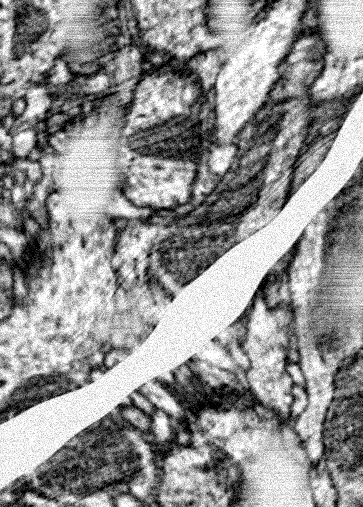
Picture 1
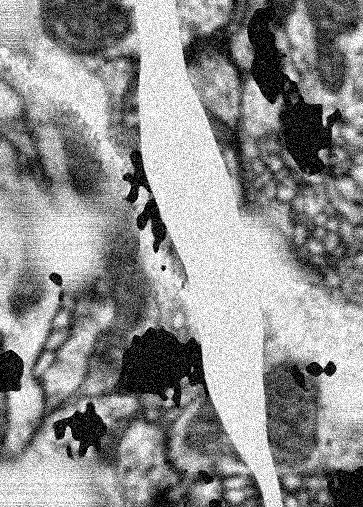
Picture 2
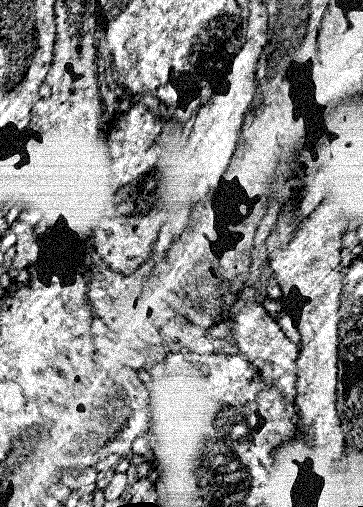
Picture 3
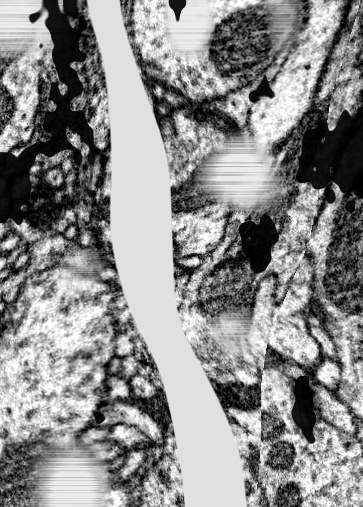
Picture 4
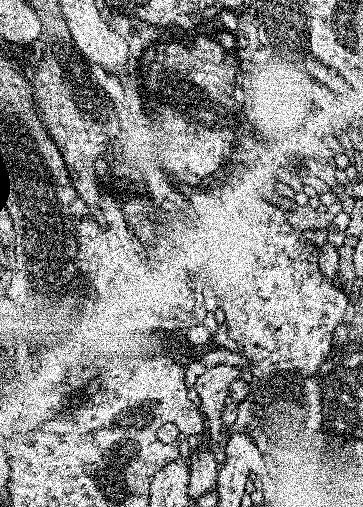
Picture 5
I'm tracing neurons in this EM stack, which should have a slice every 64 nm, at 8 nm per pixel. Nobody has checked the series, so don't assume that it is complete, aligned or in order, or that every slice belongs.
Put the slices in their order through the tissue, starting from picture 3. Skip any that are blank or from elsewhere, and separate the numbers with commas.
3, 2, 1, 4, 5

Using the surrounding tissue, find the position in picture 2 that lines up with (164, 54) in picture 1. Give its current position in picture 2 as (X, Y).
(203, 34)

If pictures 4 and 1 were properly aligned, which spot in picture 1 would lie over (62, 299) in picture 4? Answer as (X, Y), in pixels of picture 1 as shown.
(83, 230)

